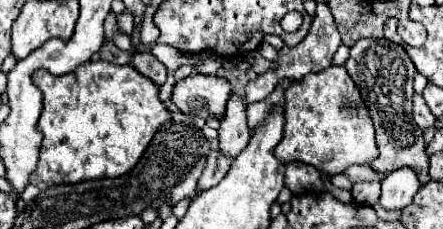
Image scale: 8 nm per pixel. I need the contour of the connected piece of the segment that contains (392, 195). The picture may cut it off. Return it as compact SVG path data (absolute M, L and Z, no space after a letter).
M399 168L385 176L381 182L379 204L387 210L403 210L413 202L413 196L421 188L417 174L411 168Z

